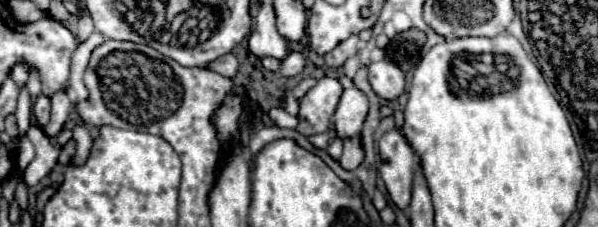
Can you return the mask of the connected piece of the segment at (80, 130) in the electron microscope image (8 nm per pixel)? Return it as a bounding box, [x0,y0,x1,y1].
[72,126,92,166]

